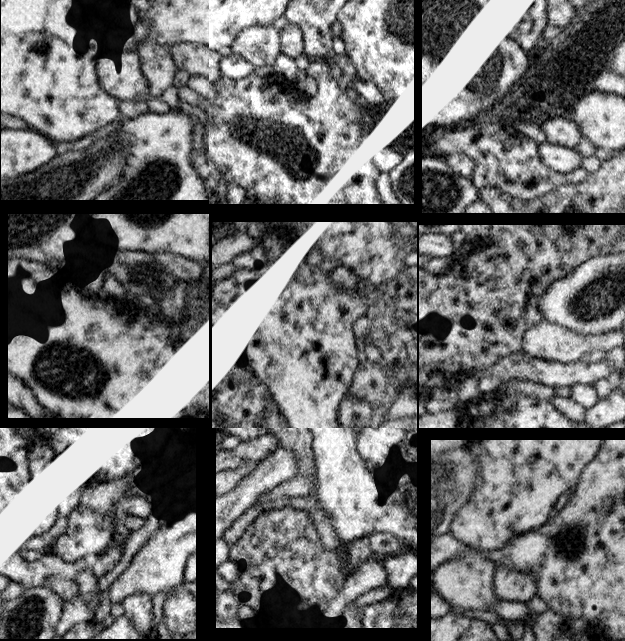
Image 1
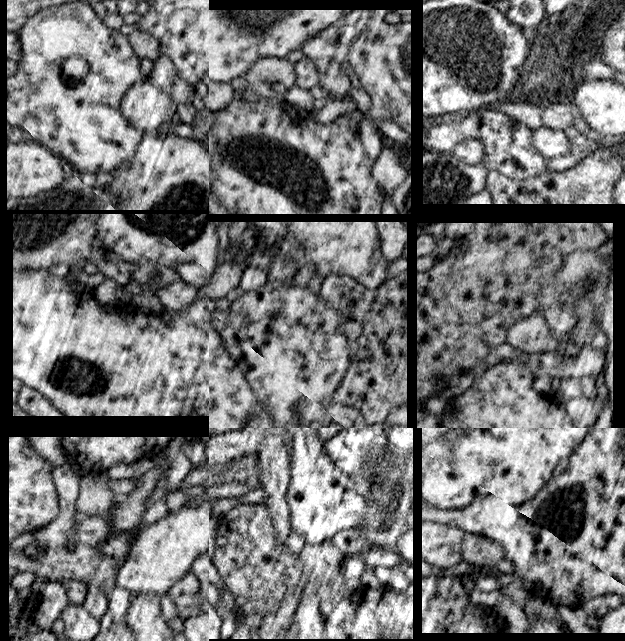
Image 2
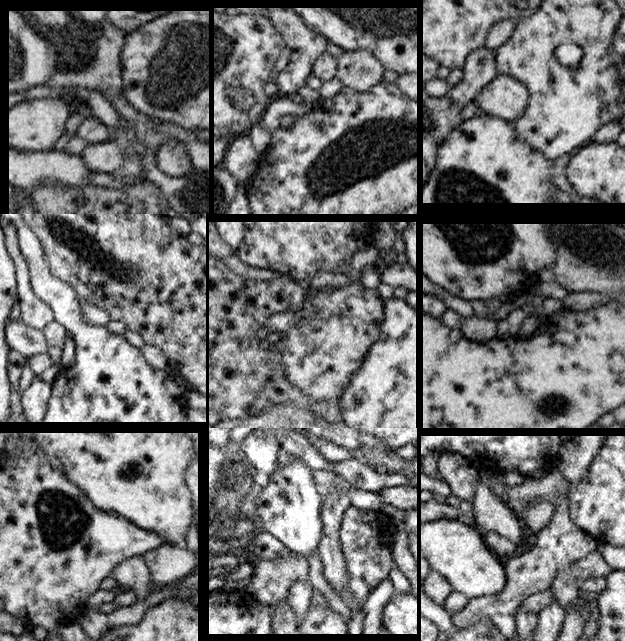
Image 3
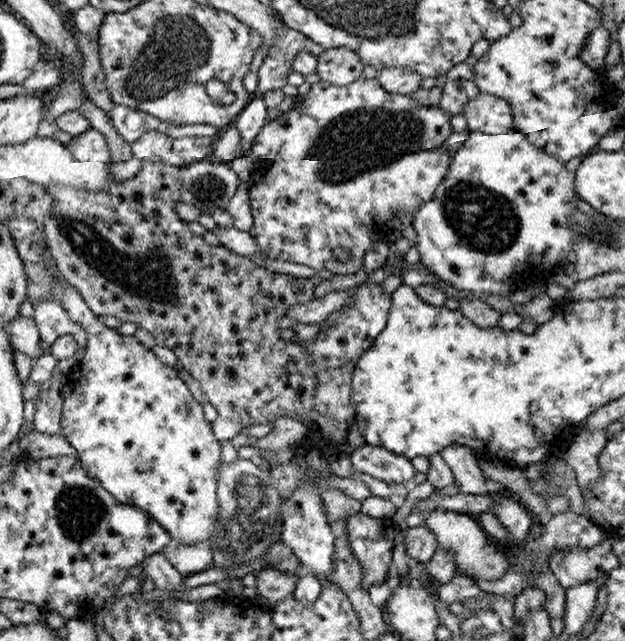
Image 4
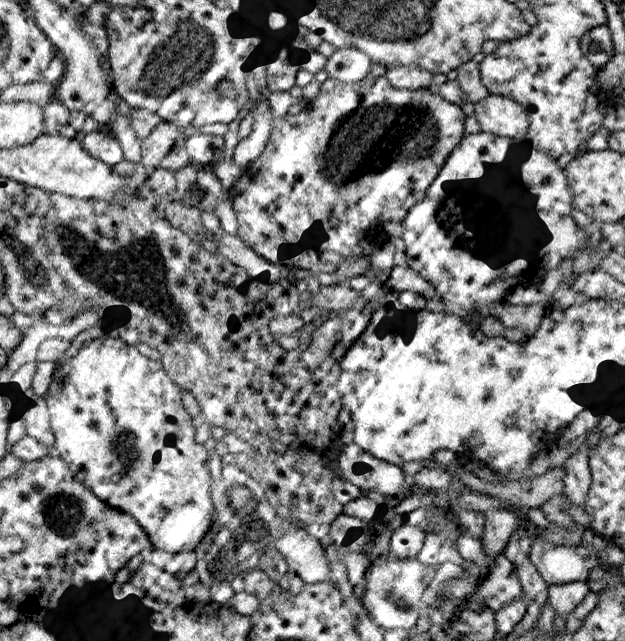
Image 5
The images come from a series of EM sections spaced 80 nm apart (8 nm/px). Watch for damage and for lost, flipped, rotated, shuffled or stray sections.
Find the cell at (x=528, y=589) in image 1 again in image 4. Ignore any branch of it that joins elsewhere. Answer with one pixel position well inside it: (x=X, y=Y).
(x=157, y=568)

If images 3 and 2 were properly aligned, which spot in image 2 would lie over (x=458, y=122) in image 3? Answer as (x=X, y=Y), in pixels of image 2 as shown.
(x=188, y=136)

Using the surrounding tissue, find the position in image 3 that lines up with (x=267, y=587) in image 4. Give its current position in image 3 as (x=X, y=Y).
(x=255, y=581)

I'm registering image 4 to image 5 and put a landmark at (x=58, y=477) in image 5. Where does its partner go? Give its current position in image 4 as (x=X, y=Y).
(x=70, y=475)

